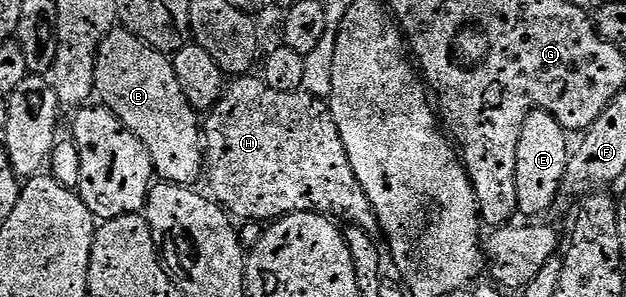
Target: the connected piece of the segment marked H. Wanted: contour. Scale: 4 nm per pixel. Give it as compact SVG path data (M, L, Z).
M240 75L233 81L236 82L227 86L219 104L207 114L208 122L205 120L202 125L206 142L206 181L208 177L216 204L224 206L236 219L245 217L248 221L271 223L291 213L319 213L345 226L356 225L370 234L379 234L376 213L350 165L331 104L305 91L278 91L256 75Z

